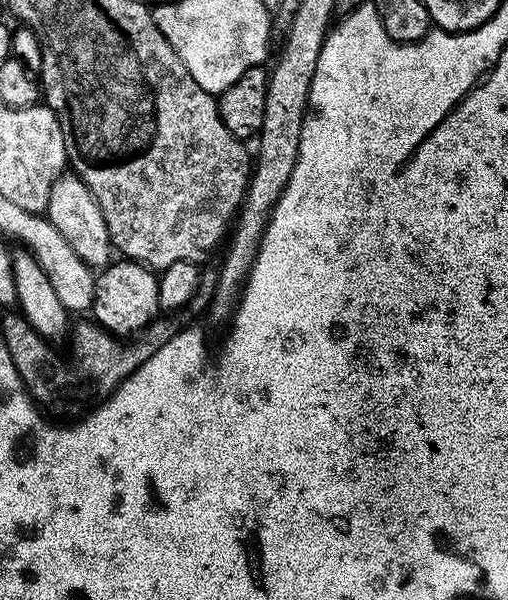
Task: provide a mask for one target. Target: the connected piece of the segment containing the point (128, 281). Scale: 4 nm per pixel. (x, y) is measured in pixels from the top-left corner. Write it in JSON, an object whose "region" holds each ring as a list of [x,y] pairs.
{"region":[[[132,260],[110,261],[96,275],[95,296],[93,297],[92,321],[122,340],[136,336],[158,317],[159,304],[158,275],[150,267]]]}

